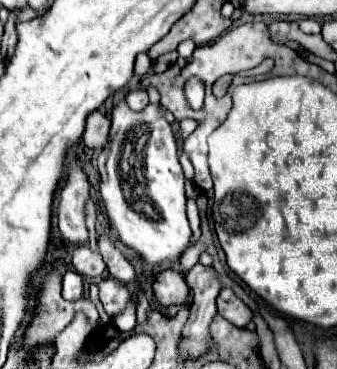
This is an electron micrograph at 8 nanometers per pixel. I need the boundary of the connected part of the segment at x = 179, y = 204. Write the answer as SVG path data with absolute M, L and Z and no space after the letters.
M119 102L113 108L109 142L99 154L99 190L109 216L111 226L117 230L119 240L135 250L151 268L169 268L181 258L185 248L191 242L191 228L185 214L185 174L179 164L175 136L169 122L161 116L159 104L149 104L141 112L129 110L125 102Z

